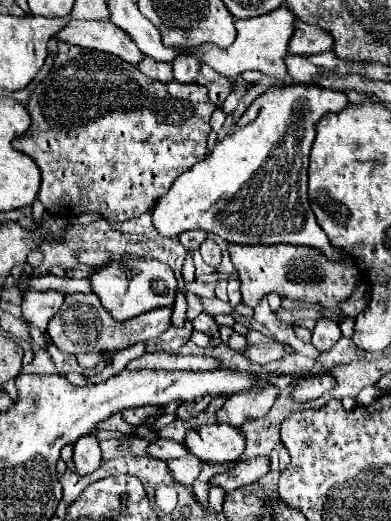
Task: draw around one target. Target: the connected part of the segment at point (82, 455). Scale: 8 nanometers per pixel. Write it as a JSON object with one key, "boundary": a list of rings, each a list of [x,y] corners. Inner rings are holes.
{"boundary":[[[86,434],[80,436],[74,442],[74,464],[76,464],[76,474],[80,476],[88,476],[92,474],[98,466],[100,466],[100,448],[98,448],[98,440],[94,434]]]}

